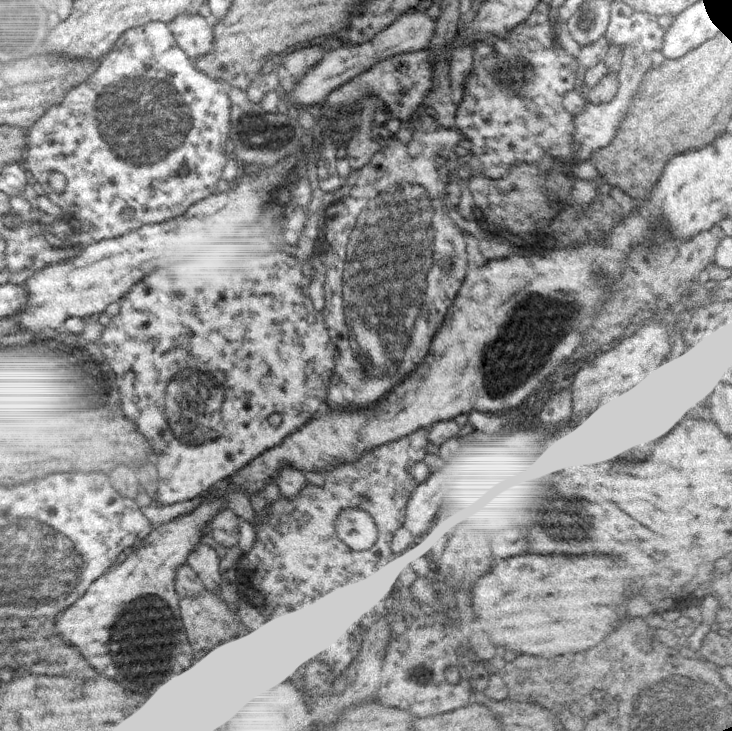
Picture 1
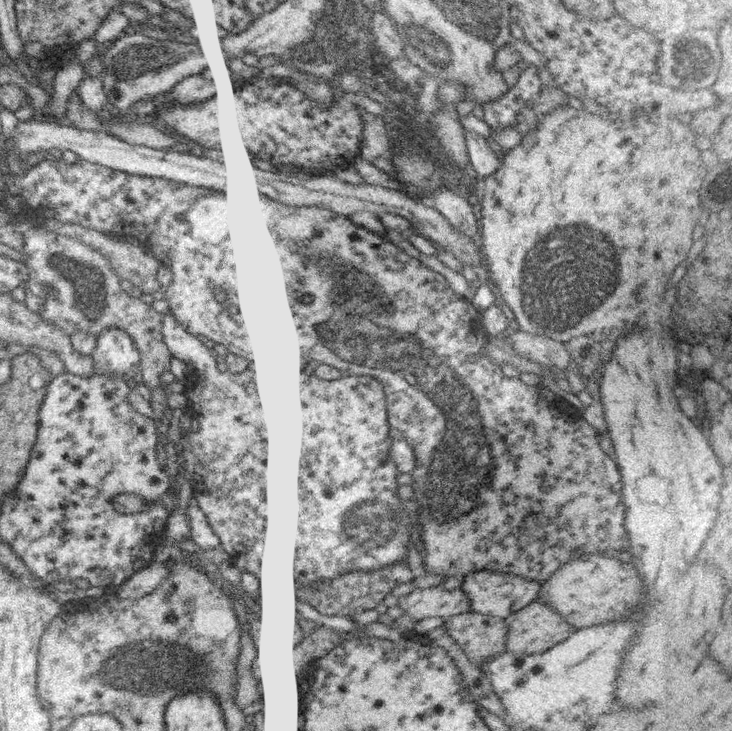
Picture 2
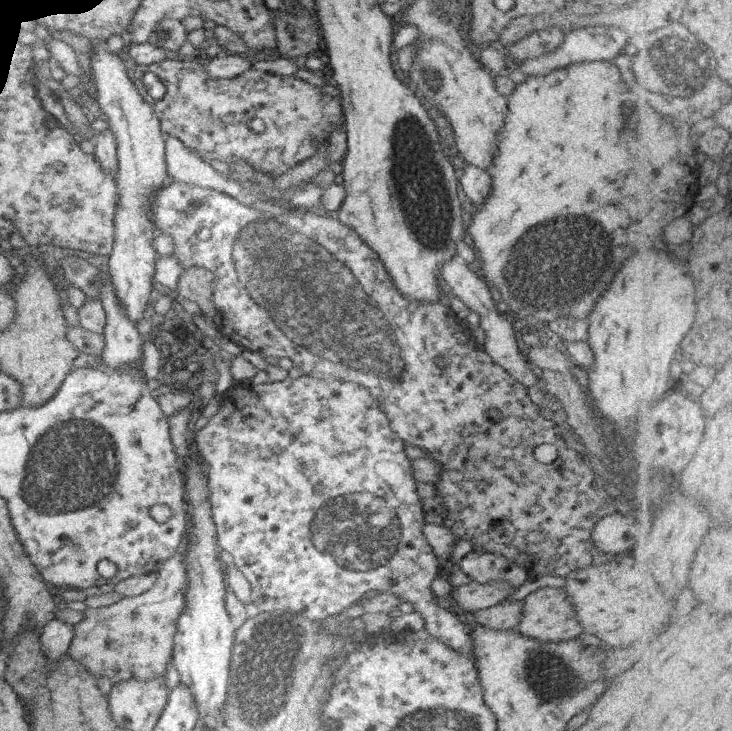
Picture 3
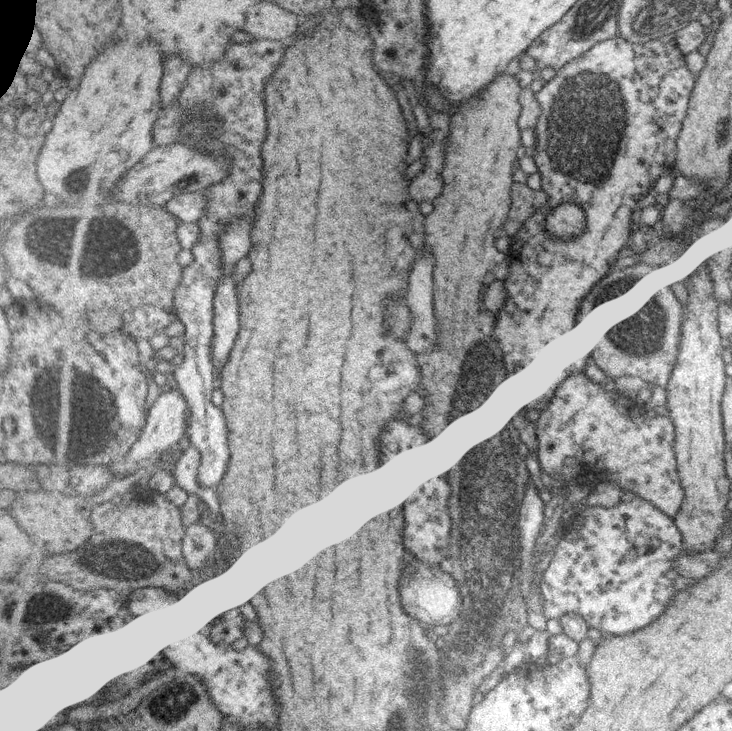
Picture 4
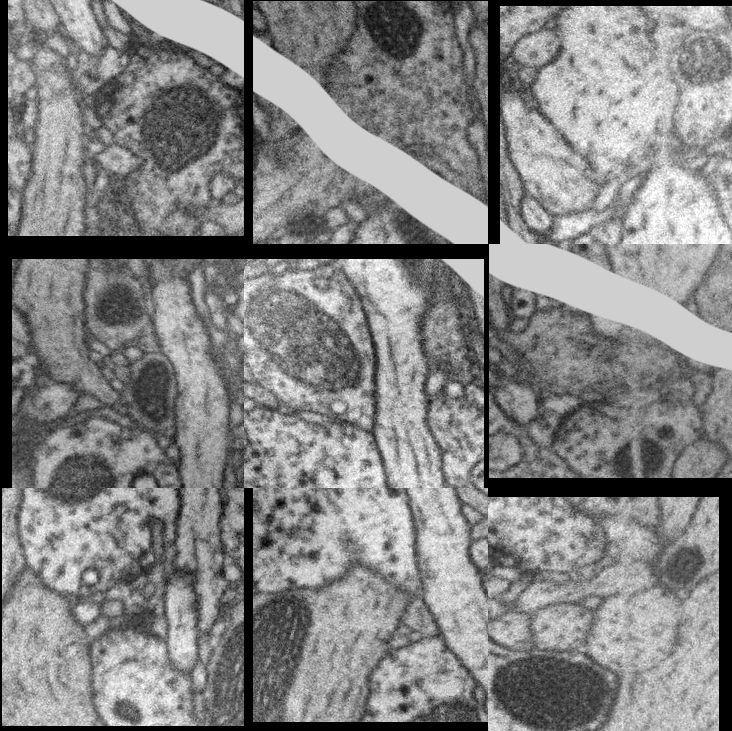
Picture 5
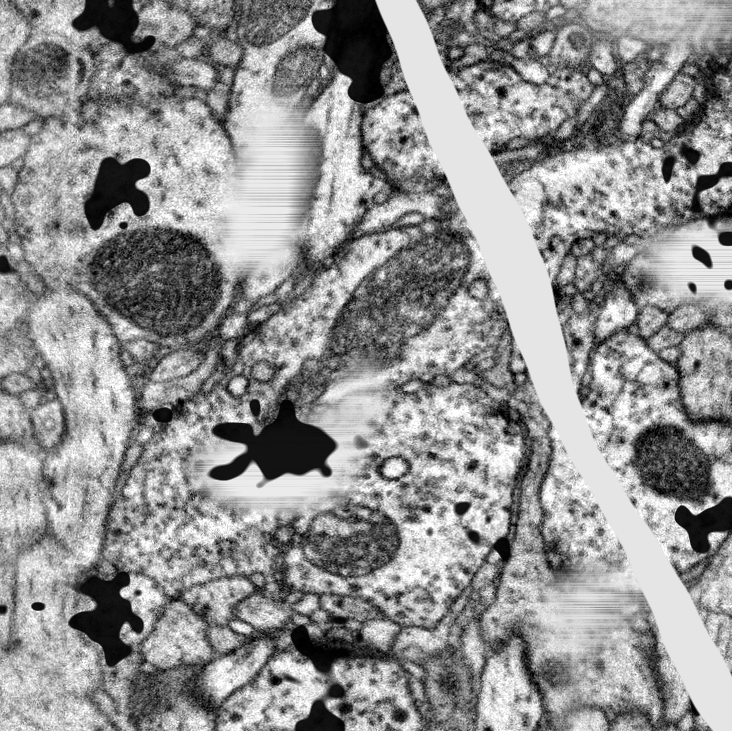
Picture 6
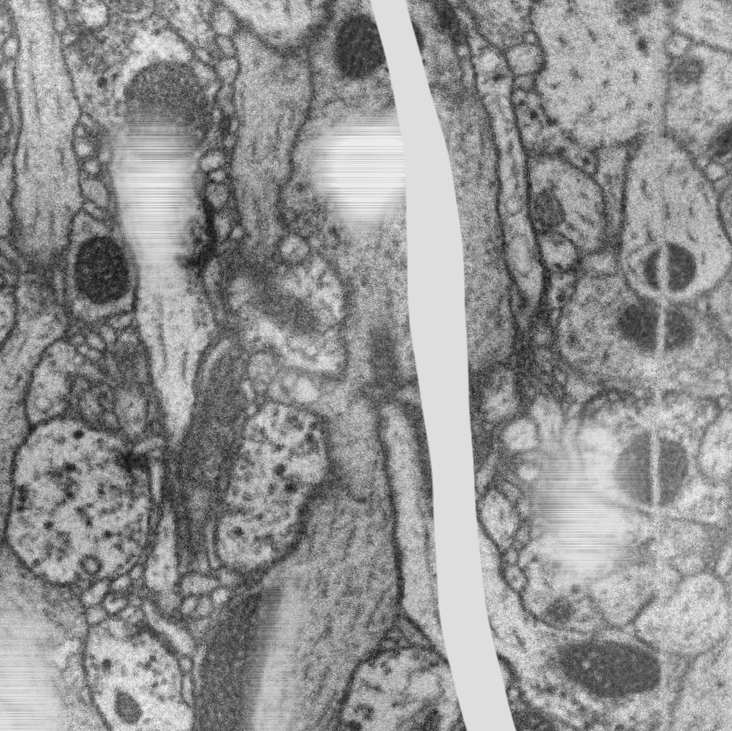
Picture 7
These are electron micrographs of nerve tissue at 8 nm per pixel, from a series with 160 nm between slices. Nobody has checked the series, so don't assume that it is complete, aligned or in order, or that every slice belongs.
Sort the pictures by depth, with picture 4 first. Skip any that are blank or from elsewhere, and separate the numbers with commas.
4, 7, 5, 1, 3, 6, 2

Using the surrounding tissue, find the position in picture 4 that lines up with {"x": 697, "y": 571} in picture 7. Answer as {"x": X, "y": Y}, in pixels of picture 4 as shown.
{"x": 11, "y": 503}

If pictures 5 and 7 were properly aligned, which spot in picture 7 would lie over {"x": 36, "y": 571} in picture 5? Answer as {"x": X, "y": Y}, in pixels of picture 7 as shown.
{"x": 26, "y": 572}

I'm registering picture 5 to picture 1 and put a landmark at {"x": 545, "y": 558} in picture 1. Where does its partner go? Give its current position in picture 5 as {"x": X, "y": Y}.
{"x": 617, "y": 250}

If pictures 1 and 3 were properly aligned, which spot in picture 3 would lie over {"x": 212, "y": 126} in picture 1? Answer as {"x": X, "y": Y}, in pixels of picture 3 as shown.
{"x": 111, "y": 406}

